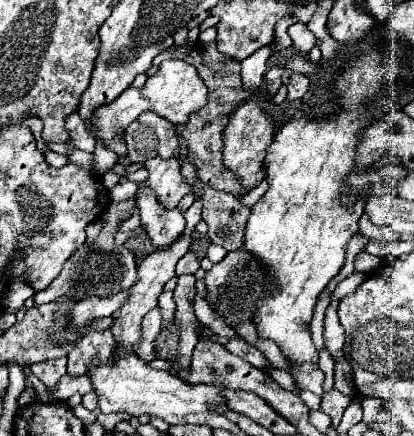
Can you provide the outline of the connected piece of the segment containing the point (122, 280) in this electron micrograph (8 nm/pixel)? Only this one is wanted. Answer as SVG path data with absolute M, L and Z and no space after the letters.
M131 197L119 205L111 203L107 213L103 215L103 229L101 229L97 241L93 245L79 247L79 251L75 251L75 255L71 255L71 259L67 259L67 263L63 265L59 277L45 291L39 291L35 295L35 303L49 303L49 301L57 299L59 295L75 297L81 301L87 295L113 295L115 291L129 289L137 279L135 257L123 245L115 245L113 235L117 231L119 219L125 217L133 209L133 205L135 205L135 197Z

